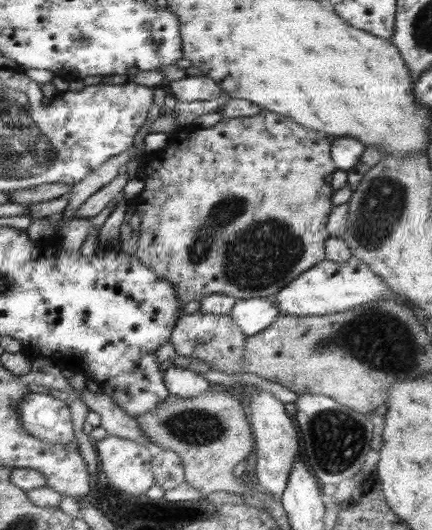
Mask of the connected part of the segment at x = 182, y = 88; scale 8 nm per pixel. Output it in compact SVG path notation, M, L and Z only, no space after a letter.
M188 76L170 82L169 87L174 98L182 102L204 101L228 95L222 86L204 76Z

